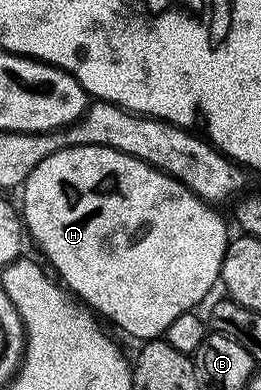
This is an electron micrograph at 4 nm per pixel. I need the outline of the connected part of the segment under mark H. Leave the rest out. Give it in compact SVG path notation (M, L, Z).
M69 146L60 152L52 152L48 160L40 160L40 164L36 164L36 168L32 168L32 172L26 177L20 193L22 193L20 217L24 223L25 233L29 237L30 234L34 237L35 244L42 249L43 256L50 261L49 269L57 275L61 285L65 286L75 299L85 303L95 315L101 316L107 323L110 321L112 325L119 326L124 333L131 334L132 337L138 338L137 340L161 339L165 335L168 324L172 324L176 316L191 313L197 307L194 305L204 301L206 293L213 286L219 285L222 261L228 245L225 220L214 211L217 209L211 203L205 202L203 198L189 190L184 183L168 176L163 170L156 169L155 166L150 166L146 162L136 160L124 152L107 146Z

